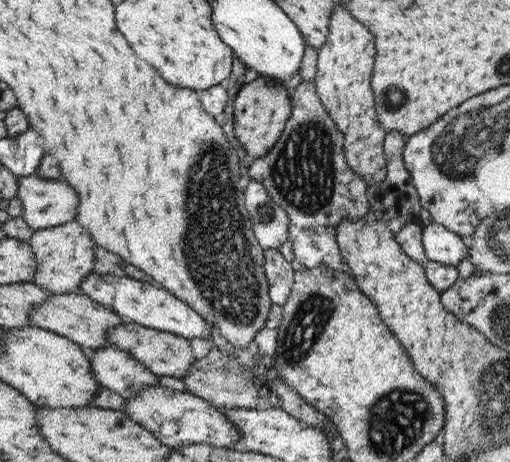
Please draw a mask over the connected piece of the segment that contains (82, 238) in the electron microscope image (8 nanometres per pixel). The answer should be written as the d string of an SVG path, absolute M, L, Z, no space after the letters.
M73 219L62 225L34 230L26 243L35 262L30 283L40 289L52 294L66 294L75 291L79 282L93 272L95 238L84 232Z

